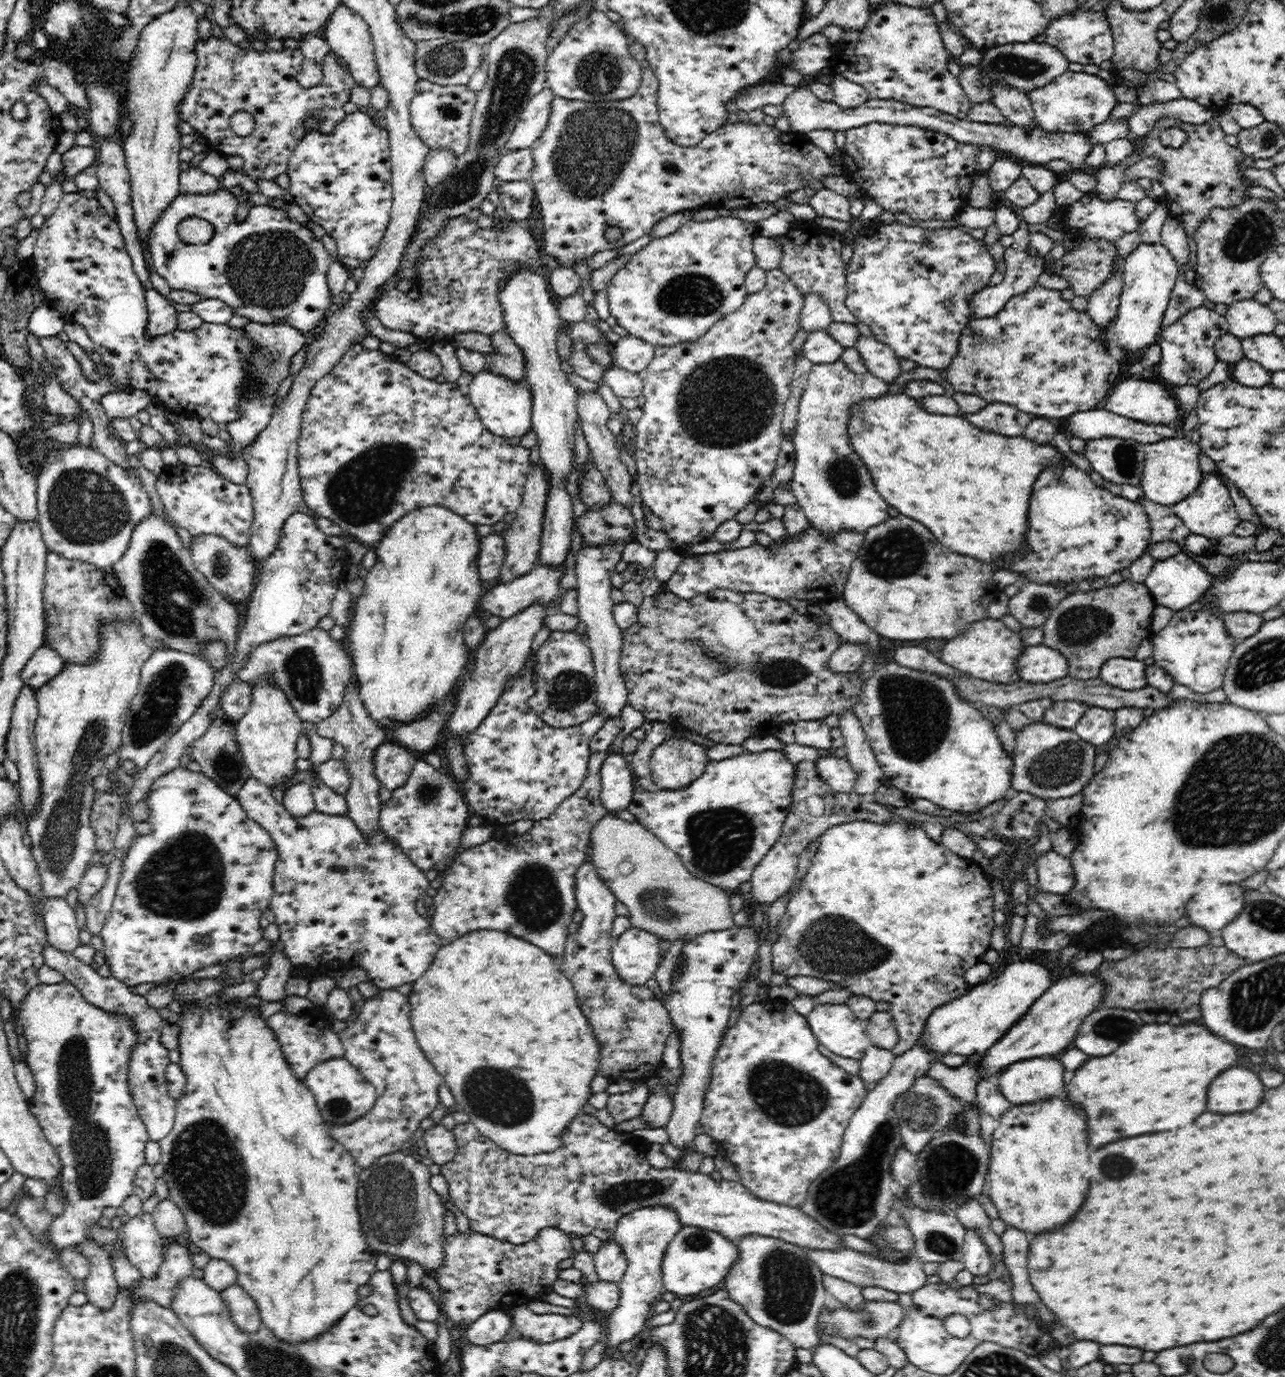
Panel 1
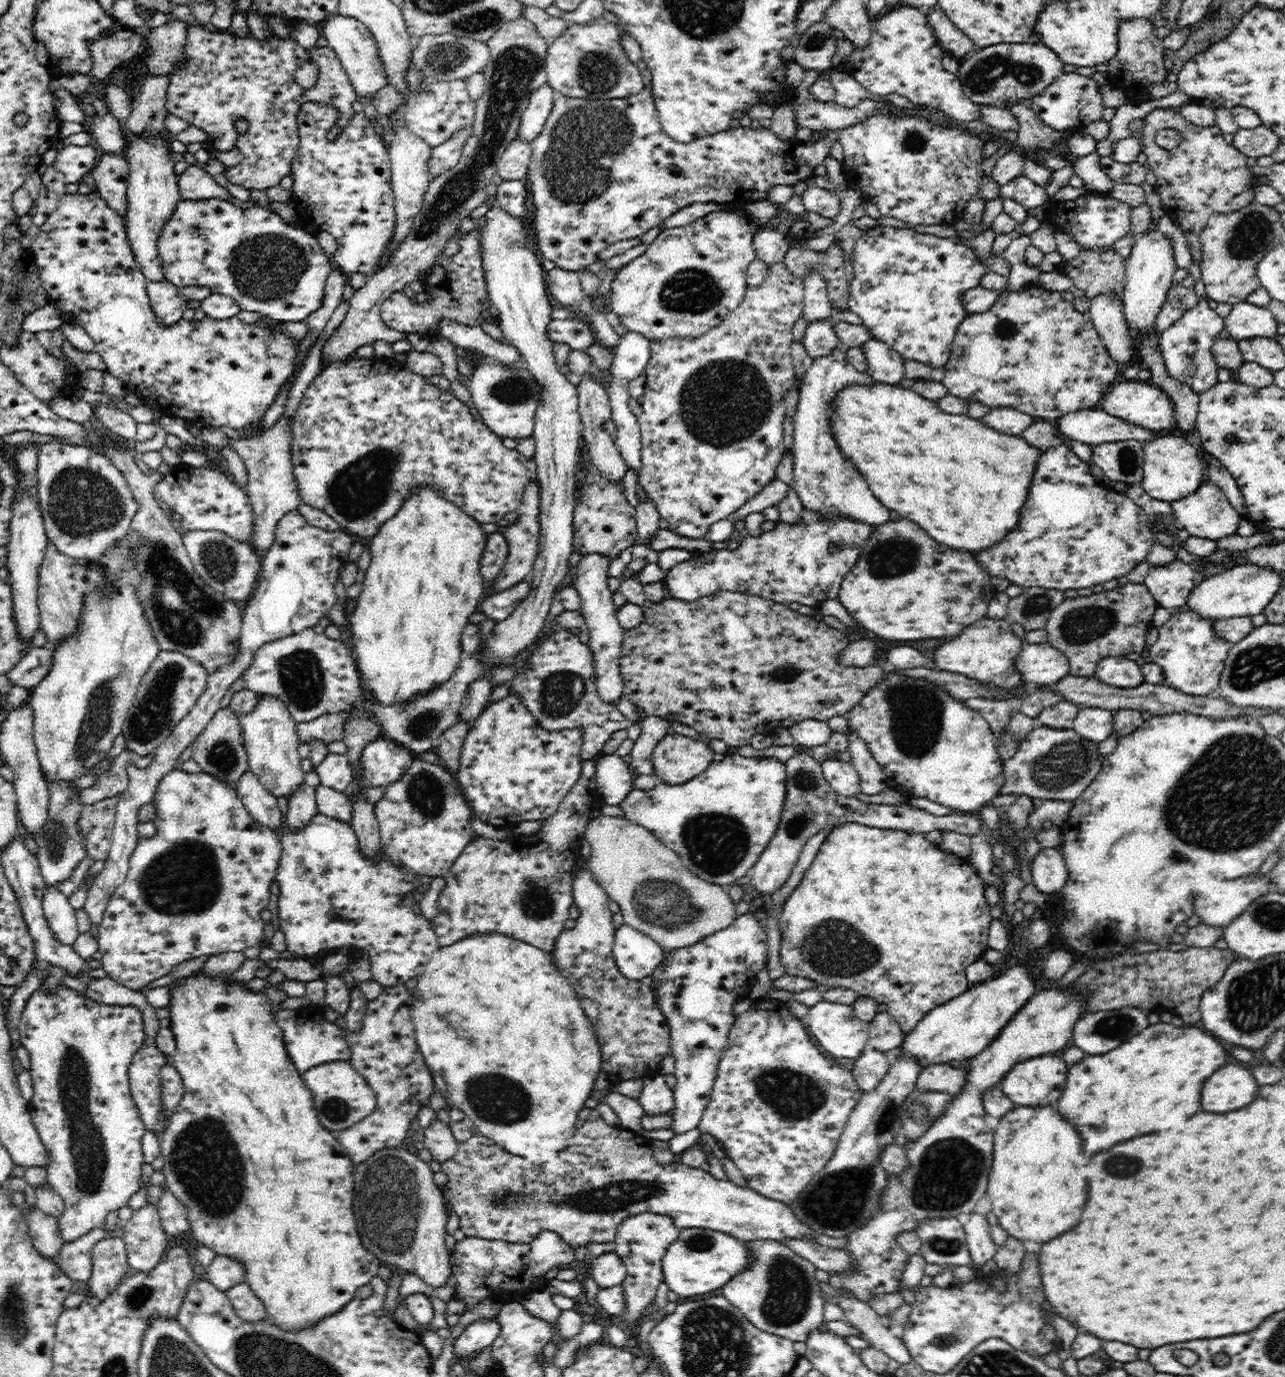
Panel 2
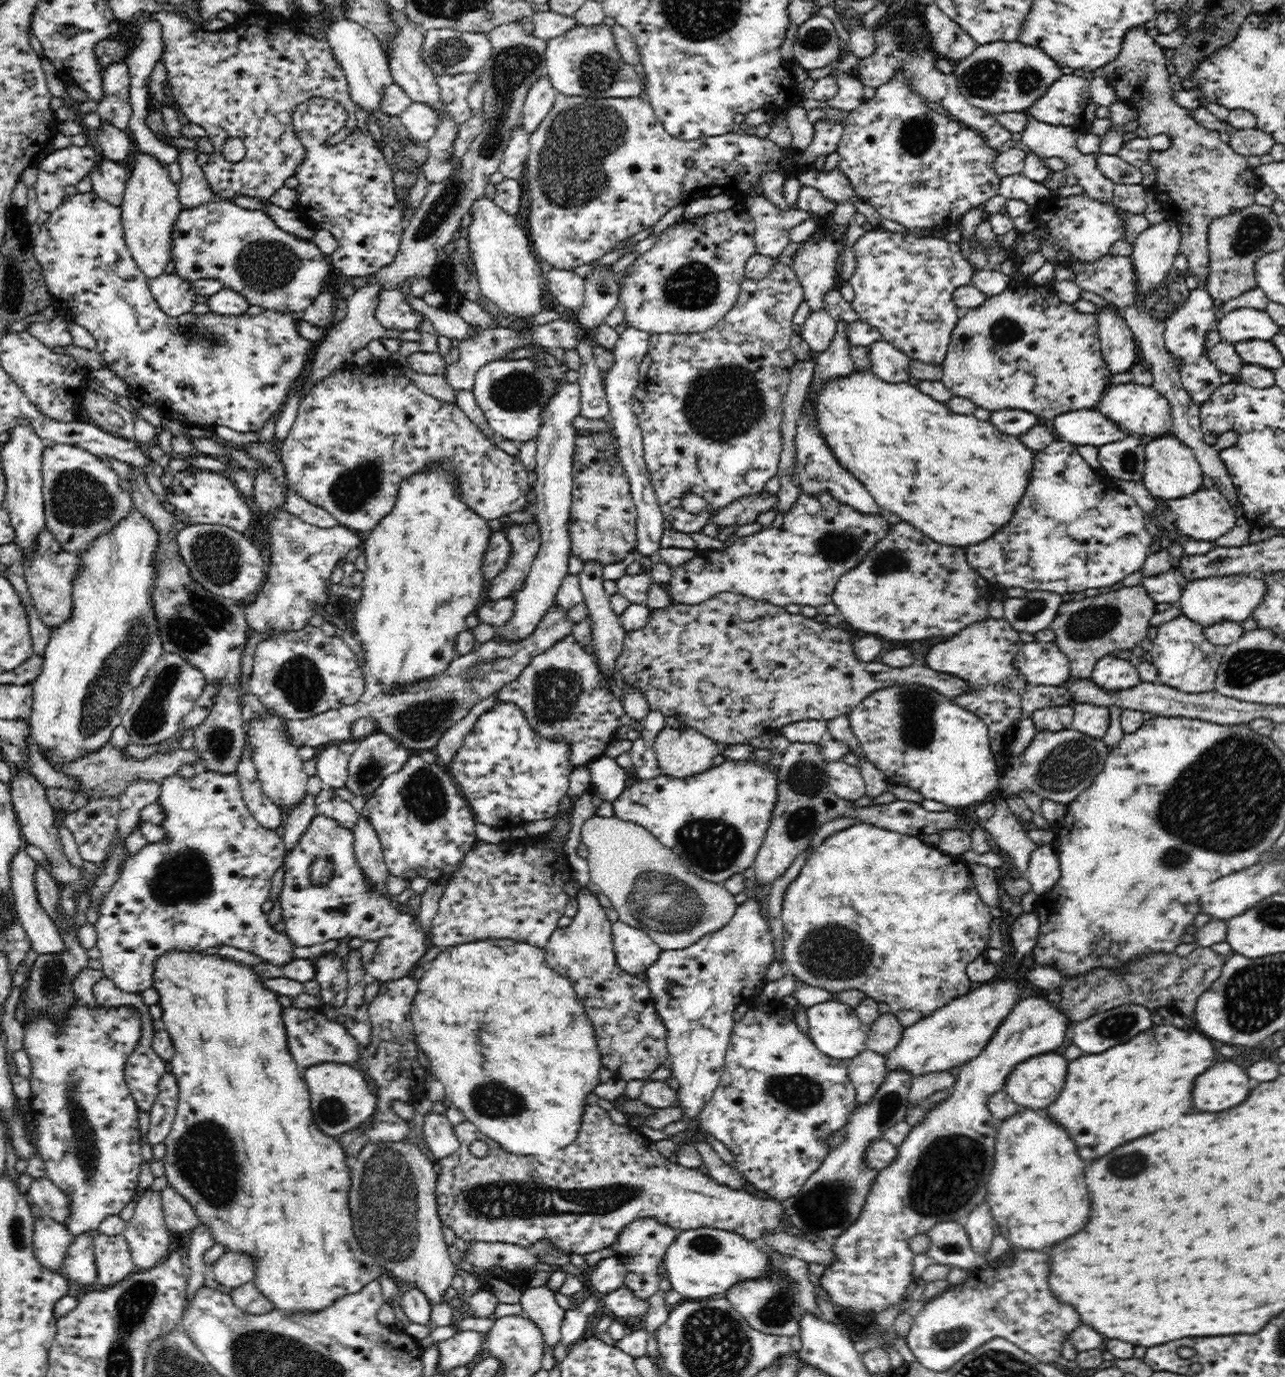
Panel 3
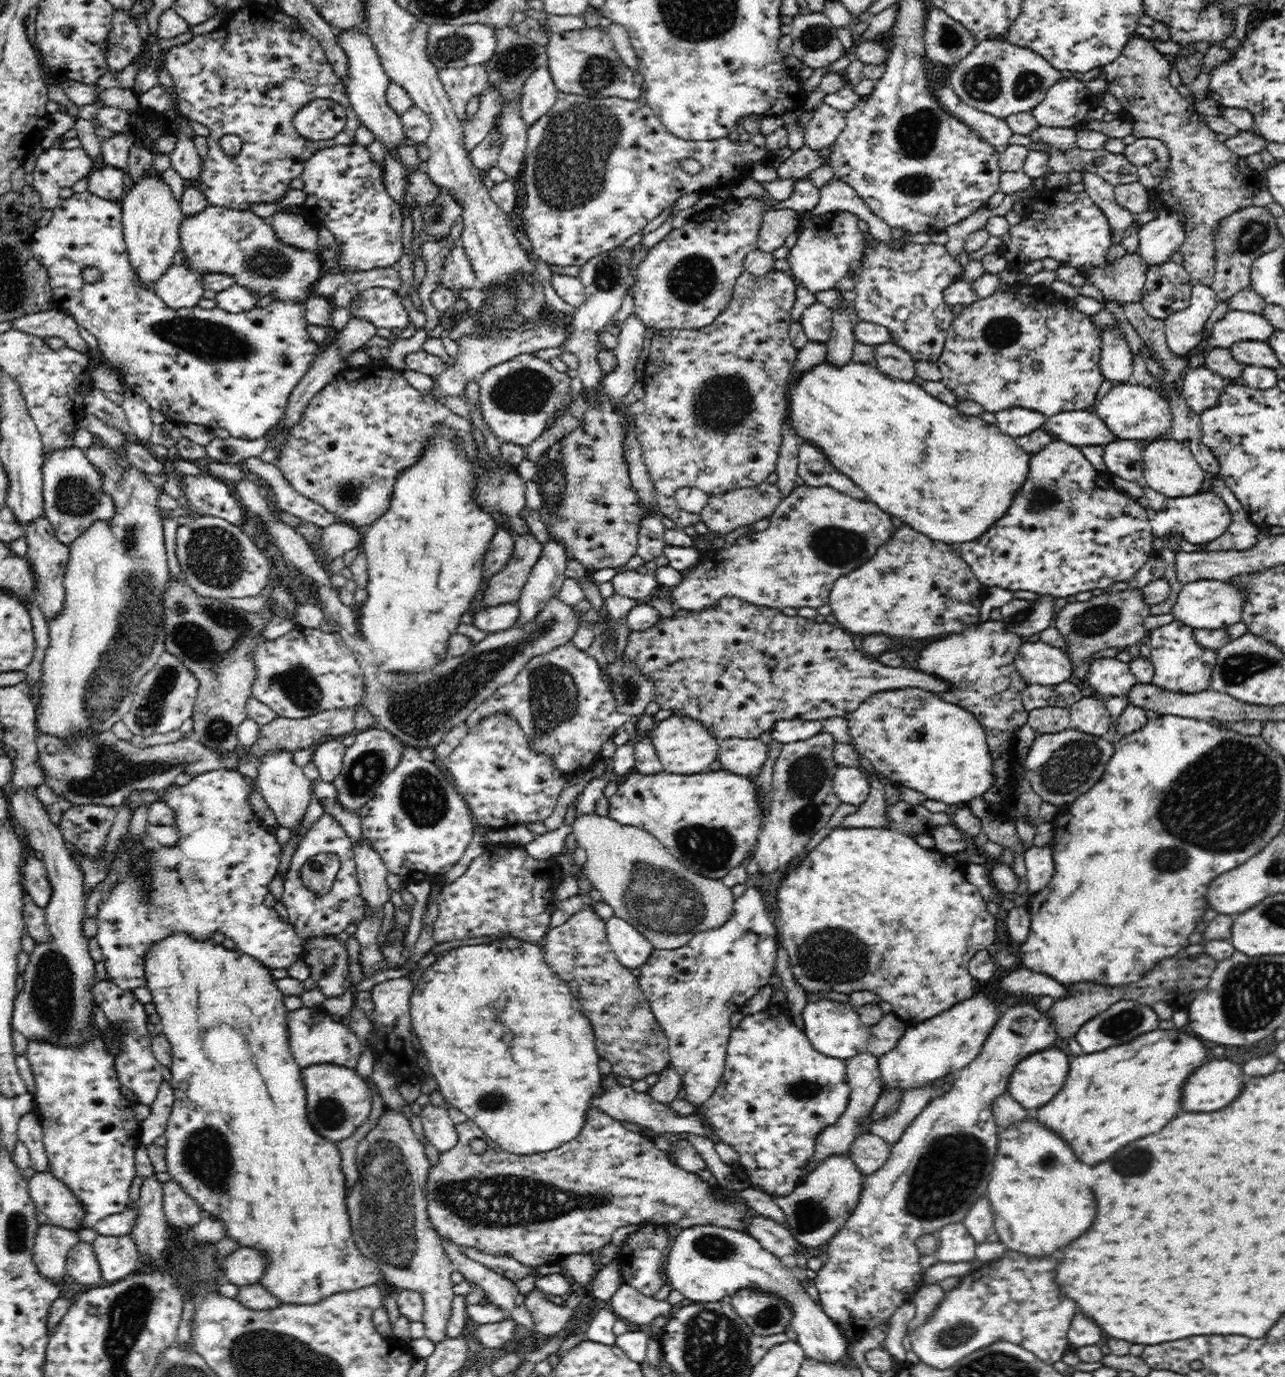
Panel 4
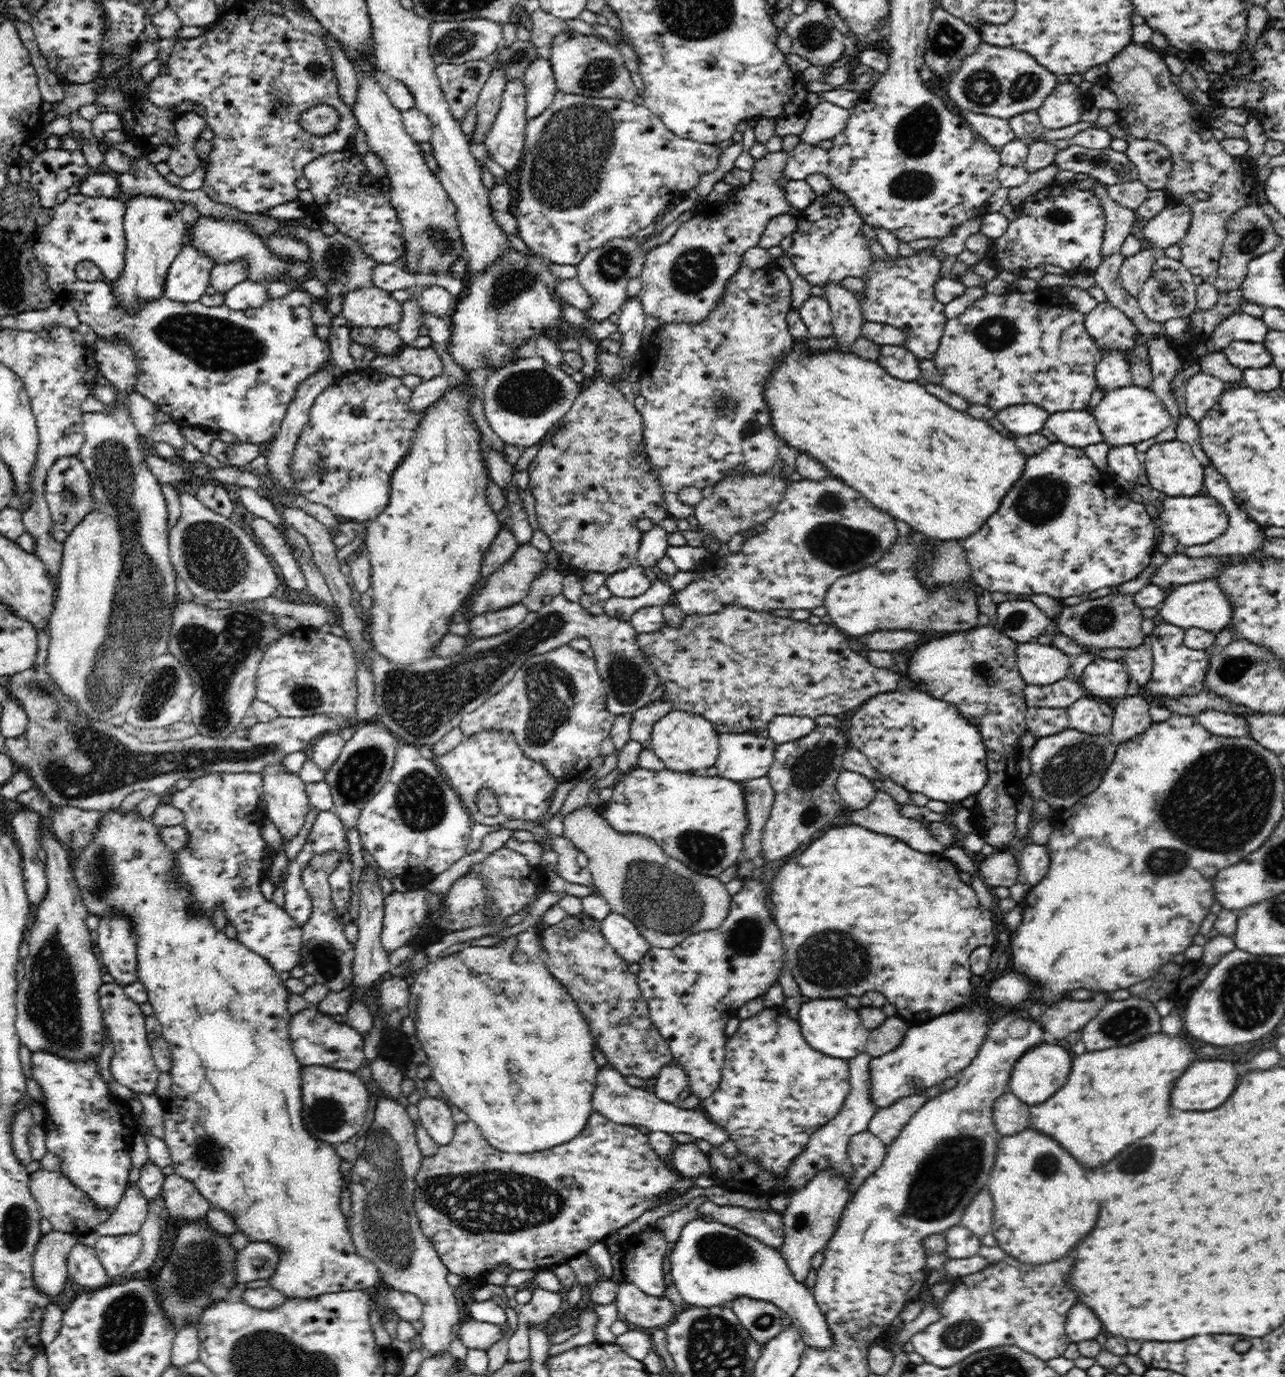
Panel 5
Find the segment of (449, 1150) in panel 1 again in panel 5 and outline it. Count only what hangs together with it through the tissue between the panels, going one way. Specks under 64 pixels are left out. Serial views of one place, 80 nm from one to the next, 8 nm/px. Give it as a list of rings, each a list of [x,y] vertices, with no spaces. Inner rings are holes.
[[[421,1098],[417,1108],[421,1125],[441,1149],[450,1141],[454,1141],[457,1124],[452,1119],[450,1105],[443,1098]]]

